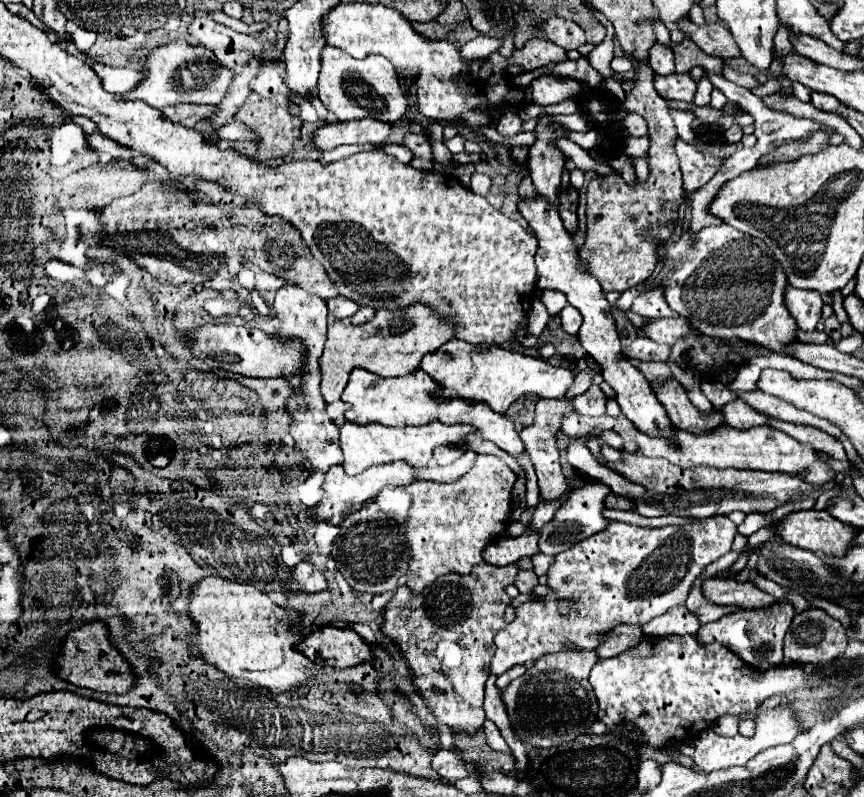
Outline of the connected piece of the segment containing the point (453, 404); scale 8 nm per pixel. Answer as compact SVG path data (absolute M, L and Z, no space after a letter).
M355 368L349 377L349 381L342 393L342 400L350 402L352 408L346 412L346 418L356 424L370 424L380 422L384 426L424 426L432 420L440 422L468 422L470 426L476 426L484 440L492 440L498 448L506 450L512 456L518 456L524 452L524 444L520 442L518 430L512 422L504 420L498 412L494 412L486 402L466 400L466 398L444 398L440 396L440 386L428 378L422 370L416 370L408 376L396 376L396 378L380 378L378 374L368 374L368 370Z

